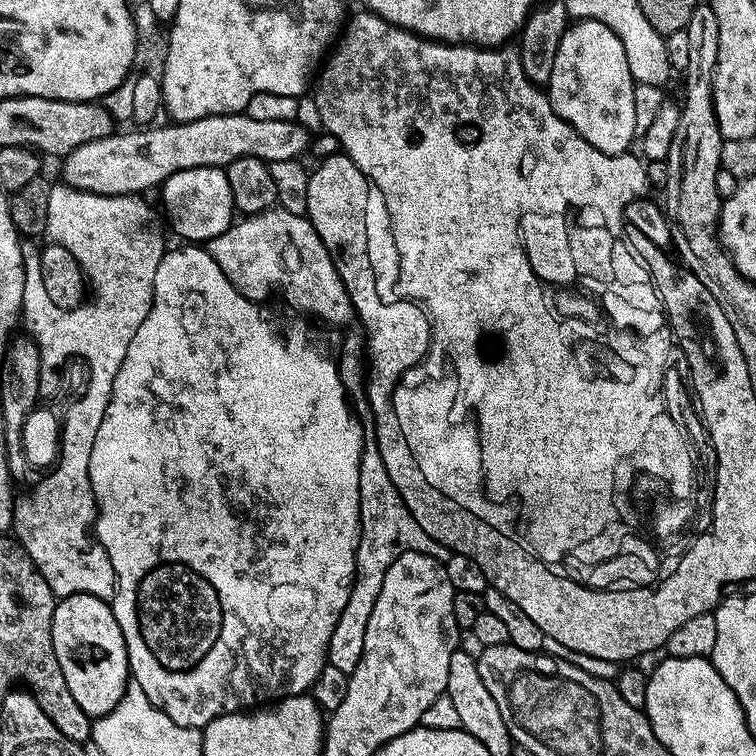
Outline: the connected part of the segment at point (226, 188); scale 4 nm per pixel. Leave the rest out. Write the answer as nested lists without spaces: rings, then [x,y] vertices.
[[[209,164],[206,167],[192,167],[172,174],[164,181],[161,190],[162,200],[171,228],[182,237],[183,241],[195,244],[204,244],[209,240],[221,236],[234,222],[236,211],[233,206],[233,194],[230,191],[230,182],[225,169],[215,168]]]

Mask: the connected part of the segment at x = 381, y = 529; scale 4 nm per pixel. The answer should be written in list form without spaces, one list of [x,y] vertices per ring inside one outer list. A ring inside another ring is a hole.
[[[392,481],[388,484],[388,500],[376,500],[376,504],[368,504],[368,496],[360,496],[360,528],[376,528],[376,532],[360,532],[356,576],[352,579],[350,598],[346,602],[346,610],[342,610],[338,618],[338,626],[334,626],[334,634],[330,634],[328,663],[338,666],[338,670],[343,672],[353,672],[362,658],[362,646],[366,646],[366,626],[370,623],[370,614],[374,614],[374,602],[378,602],[375,589],[382,586],[386,570],[390,570],[390,566],[400,556],[400,548],[436,548],[436,540],[418,526],[410,510],[407,509],[404,516],[400,516],[400,507],[403,505]],[[368,508],[372,508],[372,512],[368,512]],[[396,520],[408,520],[408,524],[400,528]],[[388,528],[392,528],[392,532],[388,532]],[[363,588],[369,588],[369,592],[360,592]]]

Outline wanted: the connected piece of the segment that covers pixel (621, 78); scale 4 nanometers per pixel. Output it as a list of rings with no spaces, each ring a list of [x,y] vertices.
[[[581,20],[569,23],[558,43],[554,54],[554,64],[546,83],[546,95],[553,110],[579,136],[586,138],[594,150],[602,150],[602,154],[620,156],[629,151],[637,139],[634,124],[634,88],[637,83],[630,74],[630,62],[626,62],[626,50],[622,50],[622,42],[618,42],[618,34],[597,20]]]

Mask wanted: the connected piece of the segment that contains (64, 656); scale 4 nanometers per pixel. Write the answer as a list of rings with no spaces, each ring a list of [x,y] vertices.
[[[74,594],[65,596],[54,610],[52,623],[52,641],[54,654],[58,657],[58,666],[62,666],[62,674],[66,686],[70,686],[70,694],[74,694],[74,702],[82,706],[82,710],[90,718],[97,718],[113,711],[124,696],[130,681],[128,670],[128,651],[122,638],[122,630],[118,626],[118,618],[114,618],[112,605],[107,600],[99,600],[90,594]]]

